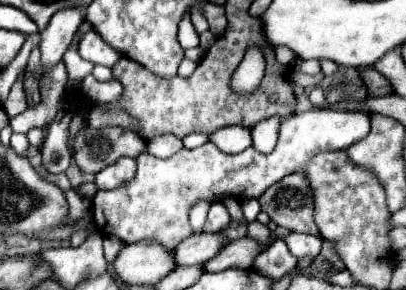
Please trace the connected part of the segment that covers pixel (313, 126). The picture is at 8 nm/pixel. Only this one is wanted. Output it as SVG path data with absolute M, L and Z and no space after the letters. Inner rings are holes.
M310 109L282 119L280 139L270 155L258 153L254 147L238 155L228 155L216 145L206 143L198 149L180 149L170 159L158 159L150 153L136 157L138 169L132 181L110 189L98 191L92 199L92 213L96 229L102 235L116 235L124 243L154 239L168 249L190 237L188 211L198 201L222 201L224 197L258 199L270 185L282 177L298 171L310 157L322 151L348 149L352 143L370 133L370 115L362 111L336 111L336 109Z

